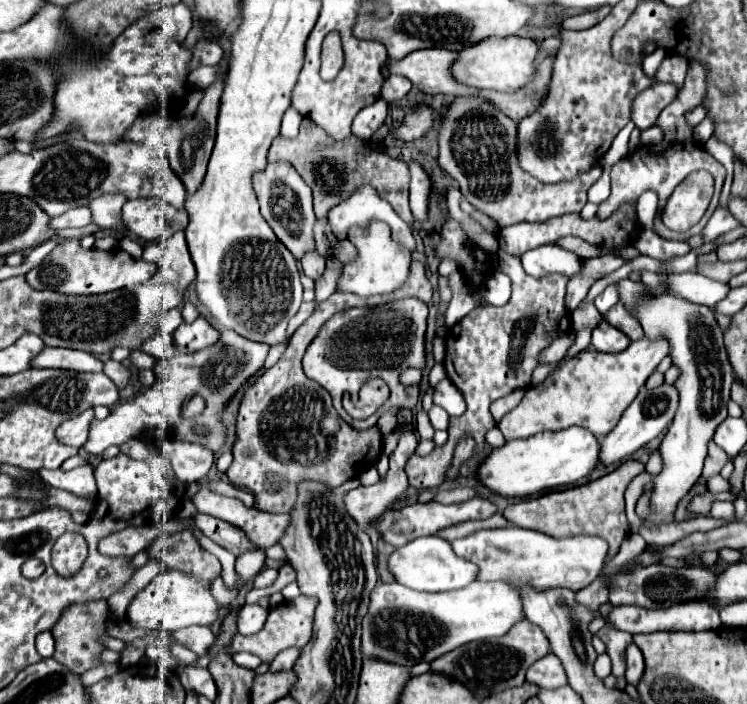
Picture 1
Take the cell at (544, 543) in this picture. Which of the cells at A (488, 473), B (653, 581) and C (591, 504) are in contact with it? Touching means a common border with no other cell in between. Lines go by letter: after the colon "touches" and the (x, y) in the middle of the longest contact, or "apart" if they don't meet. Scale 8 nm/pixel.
A: apart
B: touches (607, 565)
C: touches (567, 535)

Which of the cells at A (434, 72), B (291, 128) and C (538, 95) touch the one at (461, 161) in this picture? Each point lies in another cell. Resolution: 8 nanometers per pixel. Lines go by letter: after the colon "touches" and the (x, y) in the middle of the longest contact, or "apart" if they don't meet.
A: touches (462, 95)
B: apart
C: touches (498, 107)

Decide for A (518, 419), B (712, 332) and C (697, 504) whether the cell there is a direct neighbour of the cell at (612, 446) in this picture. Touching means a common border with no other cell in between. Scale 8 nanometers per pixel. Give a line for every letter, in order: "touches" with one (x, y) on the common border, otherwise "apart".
A: touches (623, 412)
B: touches (678, 401)
C: apart

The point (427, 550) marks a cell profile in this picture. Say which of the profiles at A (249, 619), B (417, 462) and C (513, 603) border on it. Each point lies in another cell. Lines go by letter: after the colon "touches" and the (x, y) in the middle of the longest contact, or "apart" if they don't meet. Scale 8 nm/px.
A: apart
B: apart
C: touches (434, 591)

